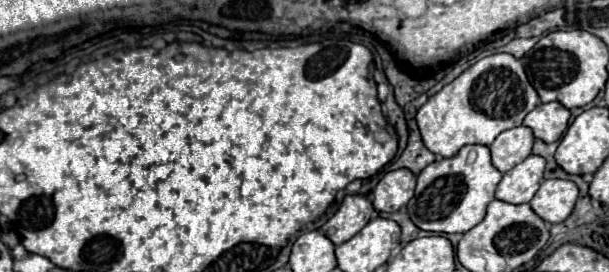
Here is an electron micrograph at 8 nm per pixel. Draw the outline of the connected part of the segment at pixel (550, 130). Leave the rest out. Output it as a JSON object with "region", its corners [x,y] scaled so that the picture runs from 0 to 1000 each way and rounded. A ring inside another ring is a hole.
{"region":[[[898,375],[875,397],[859,456],[869,463],[878,493],[878,507],[888,507],[892,522],[911,522],[924,500],[934,456],[934,404],[918,375]]]}

